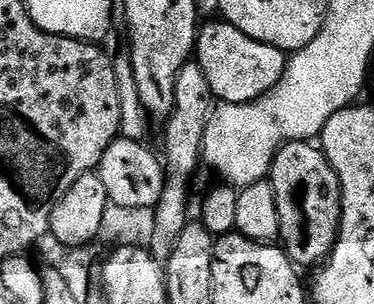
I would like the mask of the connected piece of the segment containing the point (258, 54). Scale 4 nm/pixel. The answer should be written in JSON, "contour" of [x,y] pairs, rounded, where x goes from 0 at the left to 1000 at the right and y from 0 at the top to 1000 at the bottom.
{"contour":[[[559,66],[529,95],[521,197],[564,276],[564,303],[583,339],[660,342],[725,303],[762,234],[765,168],[703,145],[599,66]]]}

